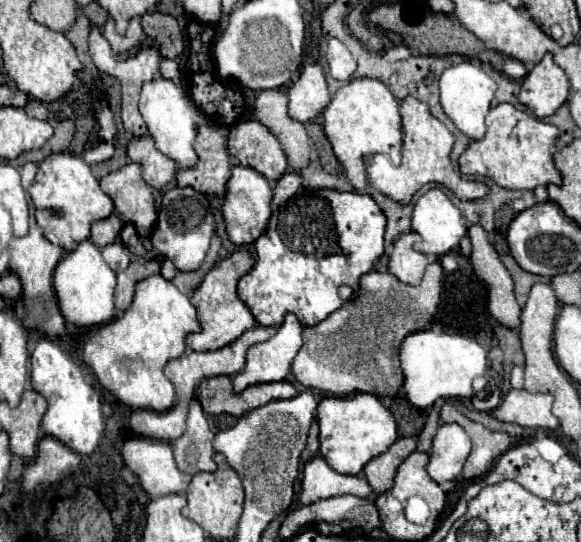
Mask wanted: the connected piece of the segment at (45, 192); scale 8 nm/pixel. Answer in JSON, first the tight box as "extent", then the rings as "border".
{"extent":[30,153,114,251],"border":[[[54,153],[38,165],[38,173],[30,185],[30,197],[36,207],[36,221],[44,229],[44,237],[66,251],[90,237],[92,221],[106,219],[114,211],[112,199],[100,189],[90,167],[72,153]]]}

